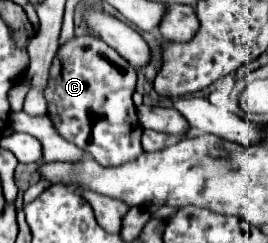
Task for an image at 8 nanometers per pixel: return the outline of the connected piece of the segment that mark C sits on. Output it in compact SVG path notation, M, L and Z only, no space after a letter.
M94 34L74 36L56 50L56 56L50 66L48 84L44 88L44 98L48 104L48 118L52 120L56 132L64 140L86 150L90 156L96 158L96 162L104 166L124 164L128 160L134 160L134 156L140 156L142 152L140 136L144 128L138 122L136 106L132 102L134 88L136 88L136 70L132 64L128 64L128 60L124 60L114 48L110 48L102 38Z

